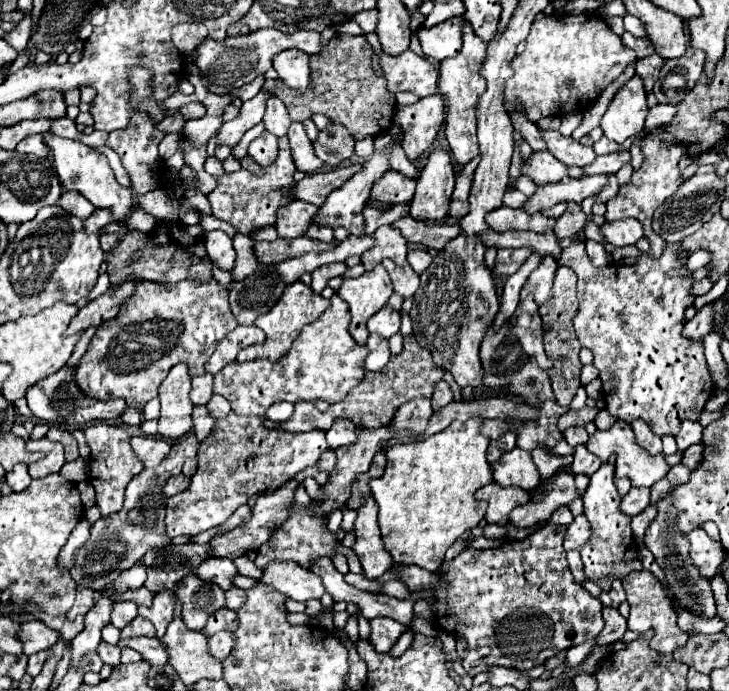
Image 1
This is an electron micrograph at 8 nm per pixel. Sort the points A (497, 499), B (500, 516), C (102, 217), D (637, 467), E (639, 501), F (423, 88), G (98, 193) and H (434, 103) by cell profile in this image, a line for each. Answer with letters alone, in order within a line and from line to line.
A B
C
D
E
F
G
H

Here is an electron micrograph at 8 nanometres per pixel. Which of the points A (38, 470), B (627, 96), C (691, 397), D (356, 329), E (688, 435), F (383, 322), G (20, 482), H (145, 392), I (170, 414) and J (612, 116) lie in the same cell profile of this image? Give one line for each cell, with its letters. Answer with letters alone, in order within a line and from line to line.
A
B J
C
D
E
F
G
H
I

